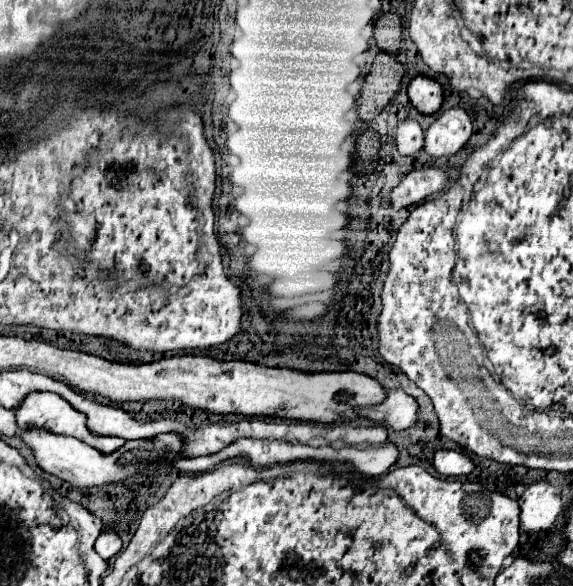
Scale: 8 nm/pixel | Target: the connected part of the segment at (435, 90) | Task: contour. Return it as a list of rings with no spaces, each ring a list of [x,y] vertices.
[[[416,76],[408,84],[408,98],[410,104],[420,112],[420,114],[434,114],[442,106],[442,86],[426,76]]]

